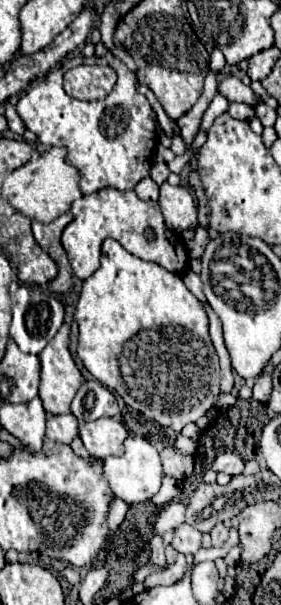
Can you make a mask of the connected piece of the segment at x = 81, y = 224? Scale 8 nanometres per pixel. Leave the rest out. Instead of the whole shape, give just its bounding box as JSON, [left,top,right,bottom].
[61,188,189,280]

